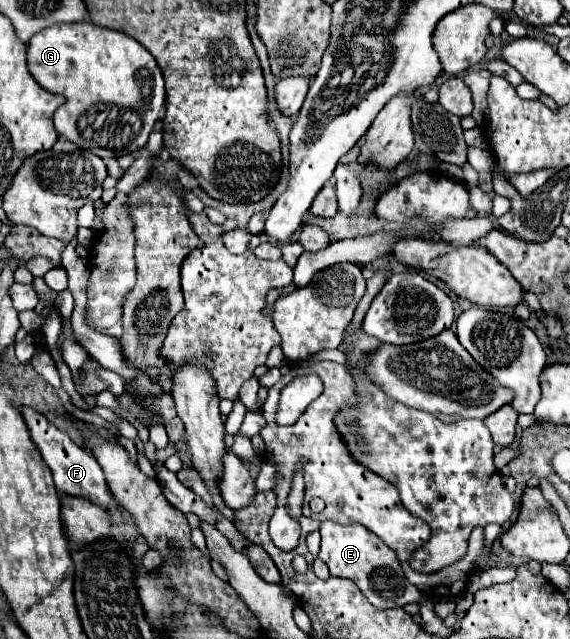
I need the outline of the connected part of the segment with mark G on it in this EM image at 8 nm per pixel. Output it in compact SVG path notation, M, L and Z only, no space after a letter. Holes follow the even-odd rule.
M90 22L56 24L34 34L28 42L28 70L44 90L62 94L66 98L66 104L54 112L56 132L100 158L118 158L128 152L140 152L146 146L156 120L160 118L160 110L166 98L164 76L154 56L134 38ZM92 106L100 106L100 122L94 122L94 128L86 126L80 130L78 120Z

